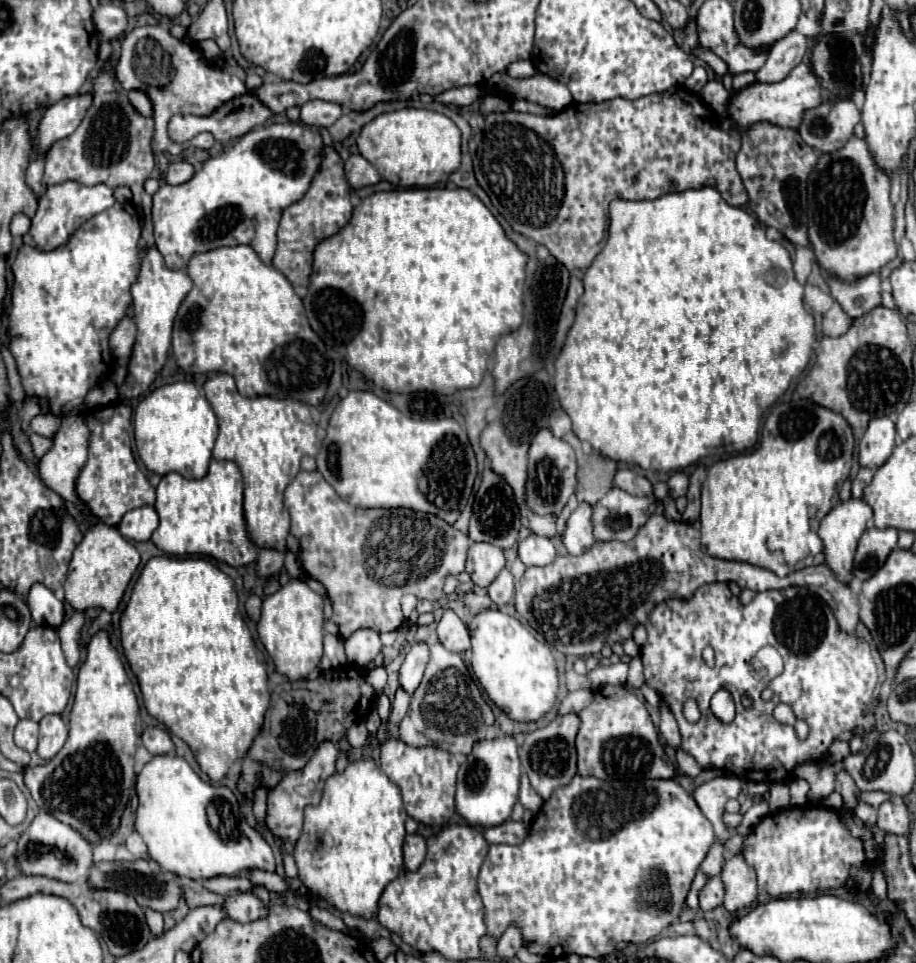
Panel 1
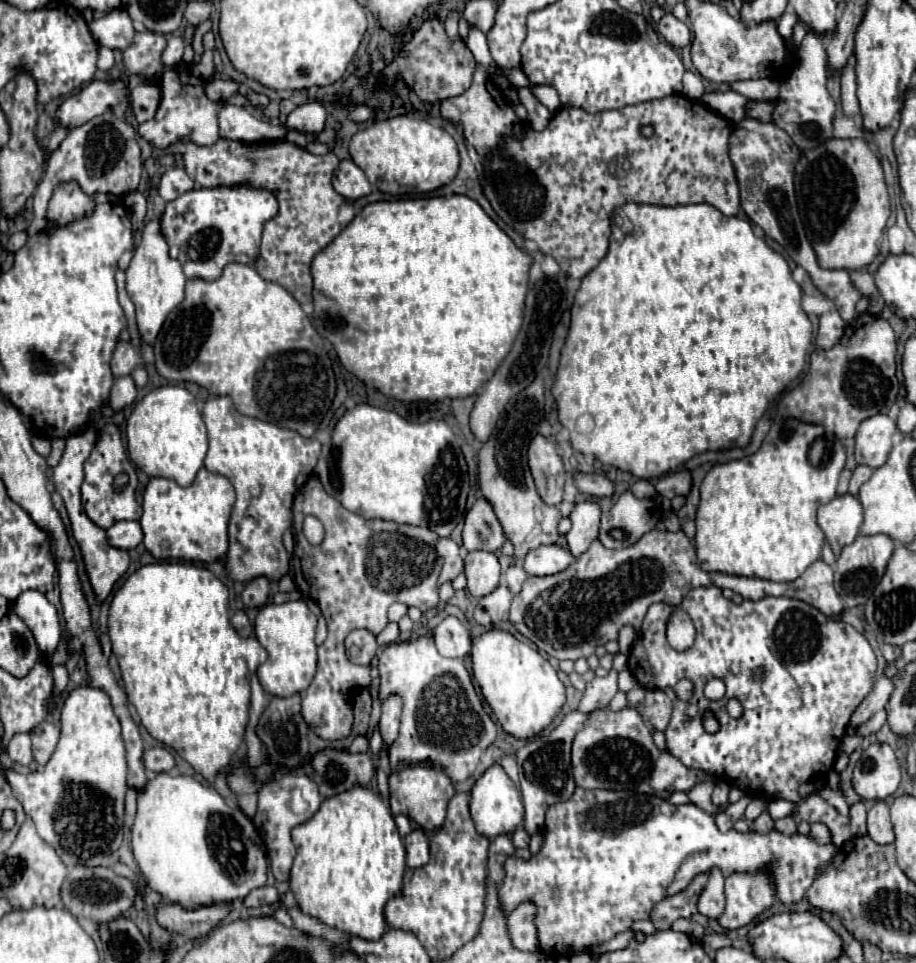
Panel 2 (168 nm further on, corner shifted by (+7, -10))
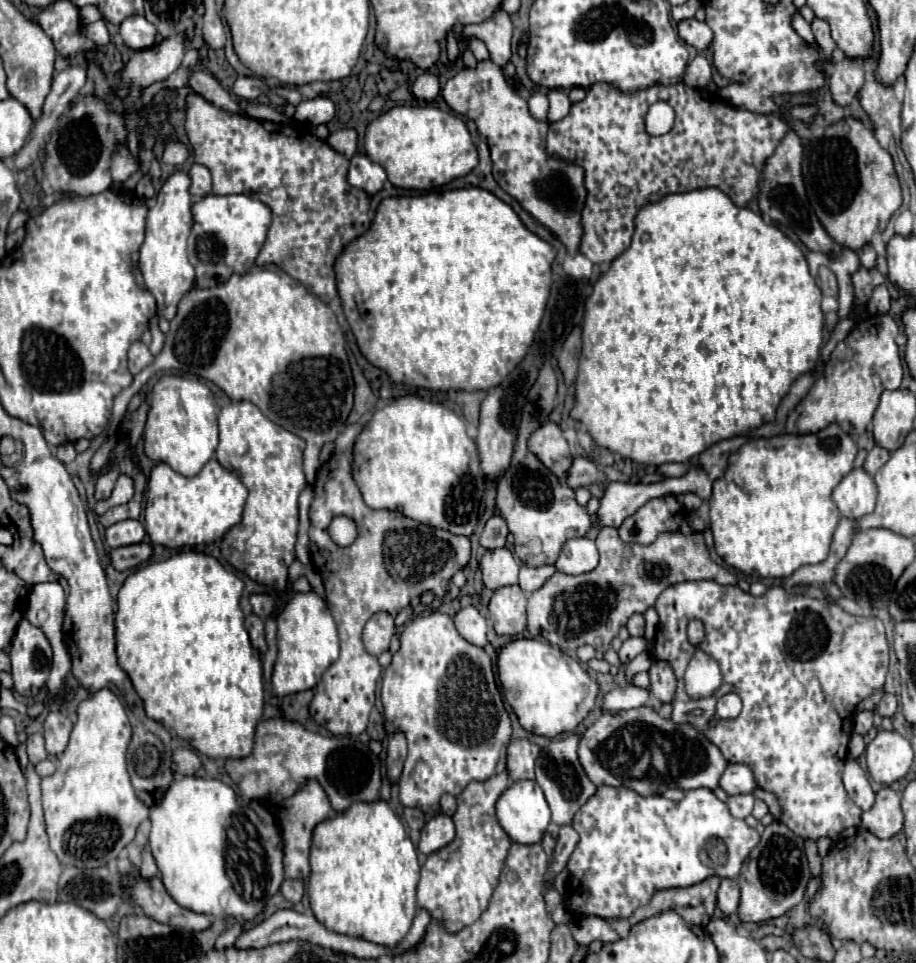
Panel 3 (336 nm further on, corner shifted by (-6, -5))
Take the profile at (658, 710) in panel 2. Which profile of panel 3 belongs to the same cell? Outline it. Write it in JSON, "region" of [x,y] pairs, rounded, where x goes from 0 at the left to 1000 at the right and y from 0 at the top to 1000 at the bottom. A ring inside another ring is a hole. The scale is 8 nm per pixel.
{"region":[[[714,685],[710,696],[710,719],[716,721],[723,729],[734,729],[734,723],[738,719],[738,702],[727,685]]]}

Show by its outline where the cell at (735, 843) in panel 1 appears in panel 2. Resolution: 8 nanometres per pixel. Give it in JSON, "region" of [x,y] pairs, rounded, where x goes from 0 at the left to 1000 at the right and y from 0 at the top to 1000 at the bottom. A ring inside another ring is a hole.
{"region":[[[784,901],[775,904],[774,917],[770,919],[767,927],[763,929],[761,936],[761,944],[765,950],[774,952],[774,954],[783,954],[789,944],[791,944],[791,929],[789,929],[789,909]]]}

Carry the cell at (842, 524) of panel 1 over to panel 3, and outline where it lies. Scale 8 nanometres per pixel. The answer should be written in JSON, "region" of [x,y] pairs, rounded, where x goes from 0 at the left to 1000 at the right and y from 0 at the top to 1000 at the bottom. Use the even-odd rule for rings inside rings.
{"region":[[[932,486],[921,498],[910,507],[908,519],[913,521],[921,538],[939,540],[943,534],[950,534],[956,525],[956,503],[954,496],[943,486]]]}

